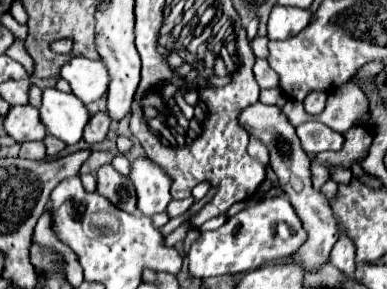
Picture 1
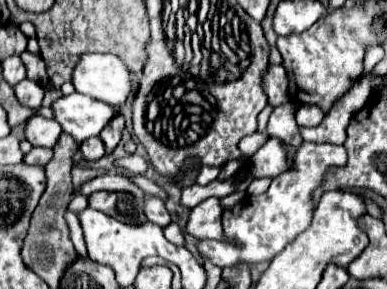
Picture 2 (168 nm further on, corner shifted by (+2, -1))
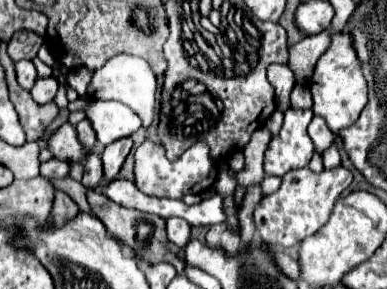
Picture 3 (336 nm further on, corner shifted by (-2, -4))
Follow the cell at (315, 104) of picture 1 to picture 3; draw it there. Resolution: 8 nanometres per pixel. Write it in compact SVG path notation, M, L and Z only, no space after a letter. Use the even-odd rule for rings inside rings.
M320 116L312 118L312 122L308 126L308 136L312 138L312 142L316 146L316 152L320 152L320 154L322 154L322 150L326 150L334 142L334 134L326 126L326 120Z

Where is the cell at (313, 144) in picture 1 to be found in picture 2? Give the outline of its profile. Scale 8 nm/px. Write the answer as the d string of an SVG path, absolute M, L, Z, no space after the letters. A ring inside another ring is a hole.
M304 141L294 155L294 163L288 171L272 179L272 185L262 195L246 195L238 205L226 209L222 215L224 235L228 241L198 241L198 251L202 257L210 259L218 267L230 267L240 261L258 263L278 255L288 243L294 241L298 233L308 229L312 223L312 211L322 195L322 183L330 169L346 165L346 149L342 145L330 143L310 143Z

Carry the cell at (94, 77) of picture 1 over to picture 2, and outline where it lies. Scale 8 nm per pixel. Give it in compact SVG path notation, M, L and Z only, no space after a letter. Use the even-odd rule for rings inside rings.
M112 53L82 55L74 69L74 87L78 93L90 95L114 107L122 107L132 95L132 73L122 59Z

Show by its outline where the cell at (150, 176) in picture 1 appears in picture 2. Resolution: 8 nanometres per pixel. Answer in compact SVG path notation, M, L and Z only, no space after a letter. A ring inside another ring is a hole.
M146 197L146 201L144 201L144 213L146 213L148 221L152 221L152 223L156 223L160 227L170 225L170 221L172 221L170 213L164 207L164 201L158 199L158 197Z

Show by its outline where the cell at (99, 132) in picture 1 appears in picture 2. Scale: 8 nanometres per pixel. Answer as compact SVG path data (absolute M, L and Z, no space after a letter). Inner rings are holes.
M90 137L86 139L86 143L82 143L80 151L86 161L98 161L104 155L104 143L100 141L100 137Z

